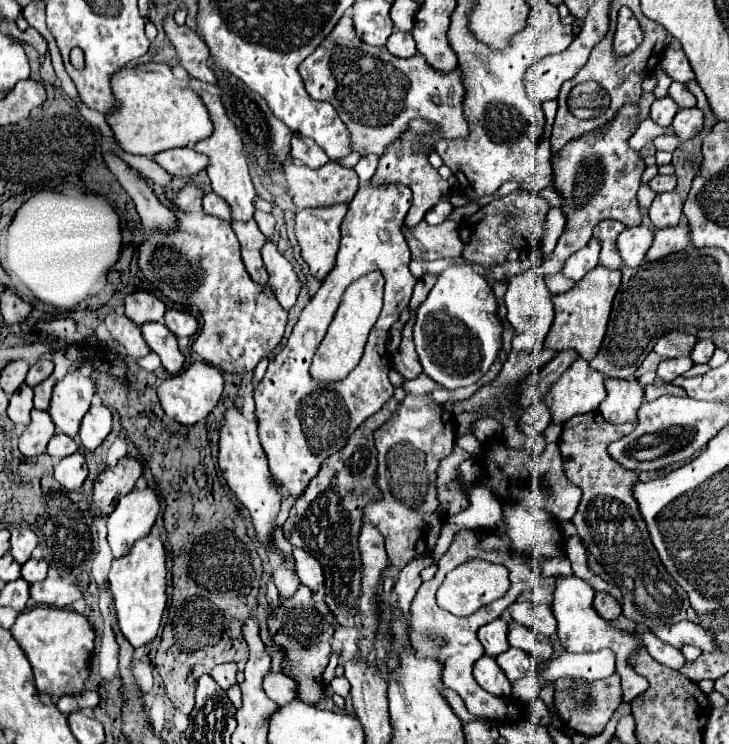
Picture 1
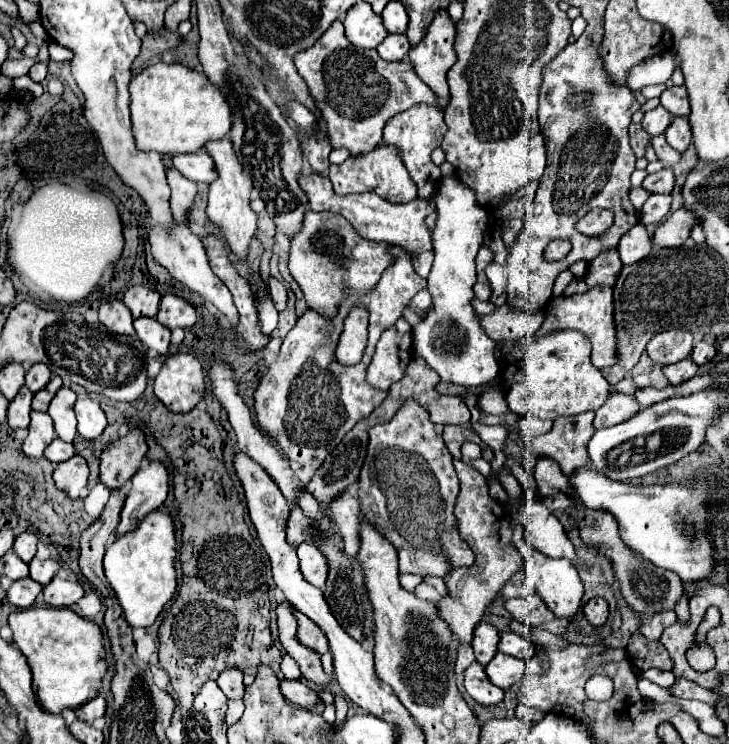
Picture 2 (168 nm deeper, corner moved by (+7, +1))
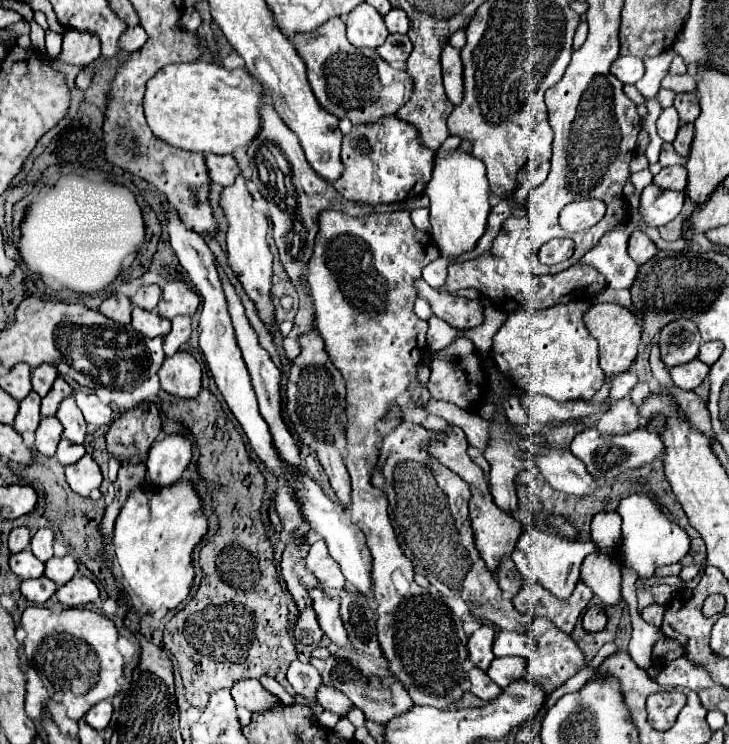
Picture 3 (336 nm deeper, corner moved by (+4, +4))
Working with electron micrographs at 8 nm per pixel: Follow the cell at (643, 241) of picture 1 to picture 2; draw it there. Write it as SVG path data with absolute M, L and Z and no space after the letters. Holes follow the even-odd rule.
M639 222L635 224L619 242L617 252L621 256L623 264L635 264L637 260L645 258L651 252L651 238L645 230L645 226Z

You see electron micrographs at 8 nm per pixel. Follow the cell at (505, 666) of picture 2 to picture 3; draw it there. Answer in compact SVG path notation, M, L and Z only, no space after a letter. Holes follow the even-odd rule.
M498 657L492 661L492 665L486 673L498 687L504 689L512 681L526 677L526 659L522 659L522 657Z

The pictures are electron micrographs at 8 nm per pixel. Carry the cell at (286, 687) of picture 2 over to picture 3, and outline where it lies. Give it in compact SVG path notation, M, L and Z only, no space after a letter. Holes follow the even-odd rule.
M320 685L320 693L316 693L316 701L318 705L322 705L324 709L332 711L332 713L338 713L338 715L346 715L348 709L352 707L350 699L344 697L338 689L332 689L332 687L326 687L326 685Z

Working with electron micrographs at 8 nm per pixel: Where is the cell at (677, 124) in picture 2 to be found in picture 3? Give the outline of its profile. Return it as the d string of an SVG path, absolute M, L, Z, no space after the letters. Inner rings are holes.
M684 123L684 125L680 125L678 135L676 135L674 143L672 143L674 149L676 149L676 153L680 153L682 157L688 157L692 137L694 137L694 125L692 125L692 123Z

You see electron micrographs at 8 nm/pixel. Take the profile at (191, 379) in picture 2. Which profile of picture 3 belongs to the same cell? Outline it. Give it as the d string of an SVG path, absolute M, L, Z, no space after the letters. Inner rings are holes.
M178 351L164 359L158 377L166 393L180 399L196 399L200 393L202 367L190 353Z

